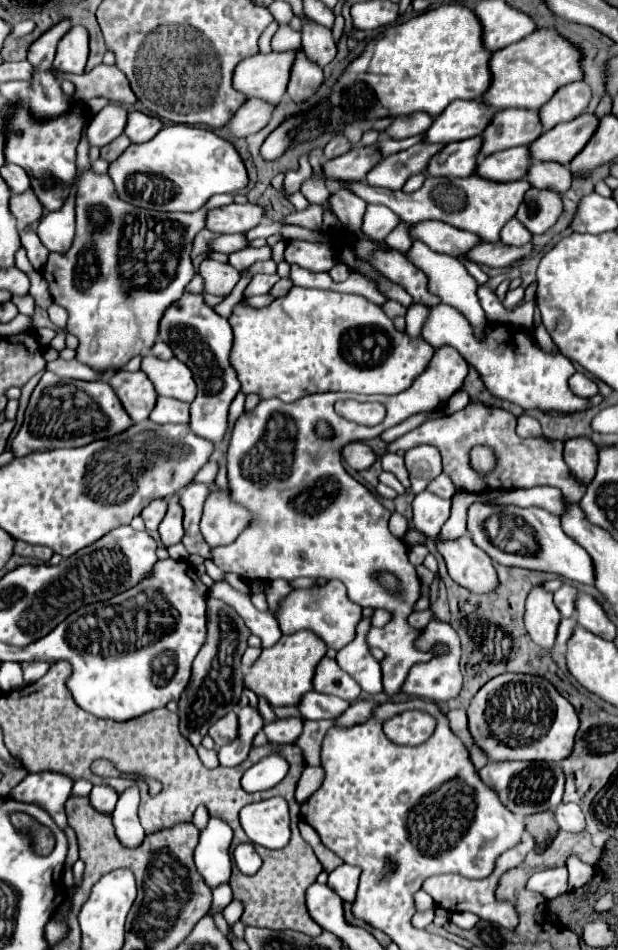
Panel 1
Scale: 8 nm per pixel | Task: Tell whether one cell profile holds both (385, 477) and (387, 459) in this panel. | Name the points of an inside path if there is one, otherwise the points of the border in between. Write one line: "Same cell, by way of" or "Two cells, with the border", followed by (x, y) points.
Two cells, with the border (383, 470), (394, 474), (400, 481), (400, 484), (406, 489)

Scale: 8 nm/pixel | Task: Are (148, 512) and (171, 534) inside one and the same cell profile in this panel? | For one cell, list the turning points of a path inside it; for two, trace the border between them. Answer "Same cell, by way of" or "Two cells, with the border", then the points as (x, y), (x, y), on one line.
Two cells, with the border (157, 530), (159, 528), (160, 522), (162, 522), (167, 512), (167, 499)

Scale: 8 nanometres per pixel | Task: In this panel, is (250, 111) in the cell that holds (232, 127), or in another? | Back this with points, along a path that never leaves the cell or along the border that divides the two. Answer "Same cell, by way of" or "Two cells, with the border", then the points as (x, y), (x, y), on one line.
Same cell, by way of (241, 120)

